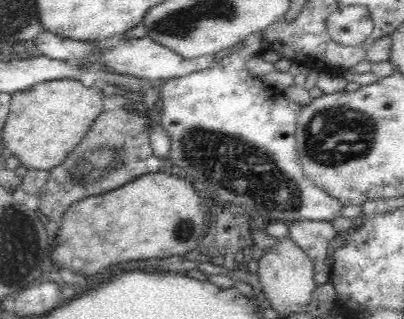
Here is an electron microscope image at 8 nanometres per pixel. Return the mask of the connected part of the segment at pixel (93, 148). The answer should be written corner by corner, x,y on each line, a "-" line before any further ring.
124,109
102,111
67,160
50,170
49,180
38,195
40,203
37,211
44,219
60,223
71,204
106,190
115,190
147,174
149,171
145,163
153,156
153,150
148,135
150,127
144,122
143,114
130,115

